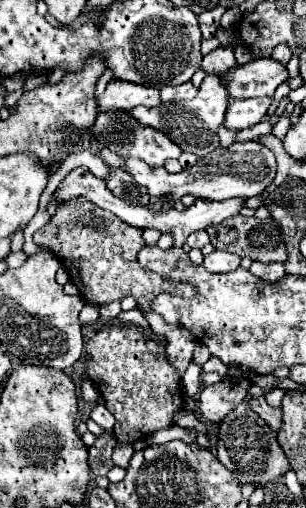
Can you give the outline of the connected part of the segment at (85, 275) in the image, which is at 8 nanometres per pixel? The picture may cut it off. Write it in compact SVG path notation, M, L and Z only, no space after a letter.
M87 200L61 202L51 222L35 232L33 242L37 246L51 248L61 258L63 268L71 276L71 282L77 284L79 294L89 304L107 304L111 300L121 300L123 296L135 296L139 308L149 310L151 300L159 292L179 292L179 296L195 294L189 284L171 284L153 272L139 268L137 252L145 246L141 228L123 224L115 214L103 208L95 208Z

